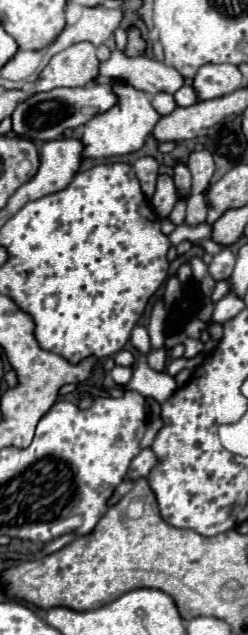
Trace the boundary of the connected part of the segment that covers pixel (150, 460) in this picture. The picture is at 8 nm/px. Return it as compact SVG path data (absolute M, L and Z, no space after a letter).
M145 447L145 449L141 449L141 453L133 459L127 477L129 477L129 479L141 479L141 477L147 477L149 471L151 471L155 465L157 465L157 457L155 457L153 449L151 449L151 447Z

